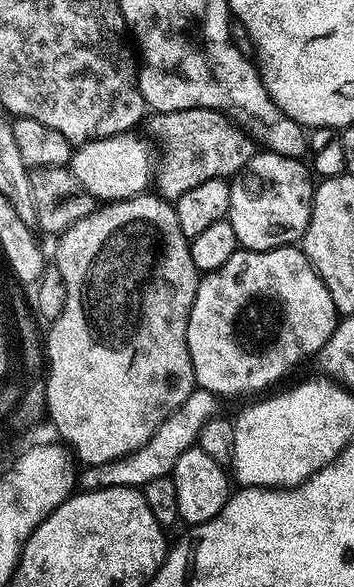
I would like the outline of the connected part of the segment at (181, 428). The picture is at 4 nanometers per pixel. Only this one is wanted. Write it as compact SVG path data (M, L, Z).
M196 389L192 391L183 404L169 416L149 437L149 441L141 449L129 453L120 459L114 459L112 463L102 463L96 467L88 466L87 471L81 475L81 487L85 491L97 491L100 487L133 487L141 489L149 481L157 481L157 477L168 477L174 472L177 461L183 453L196 446L199 435L202 434L207 424L220 414L220 400L212 391Z

